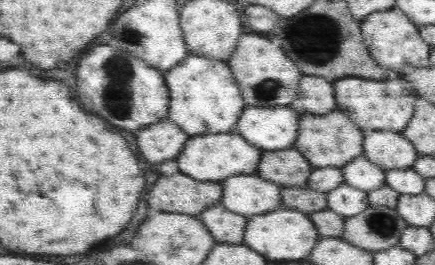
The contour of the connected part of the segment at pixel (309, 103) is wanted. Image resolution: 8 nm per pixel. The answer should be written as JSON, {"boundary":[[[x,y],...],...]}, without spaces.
{"boundary":[[[303,75],[297,97],[303,110],[313,112],[314,115],[337,110],[334,83],[323,80],[323,77]]]}

